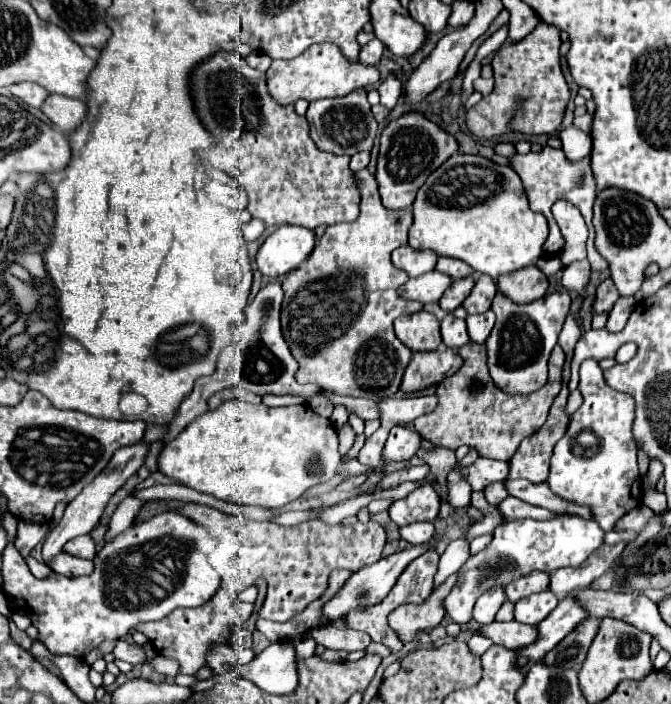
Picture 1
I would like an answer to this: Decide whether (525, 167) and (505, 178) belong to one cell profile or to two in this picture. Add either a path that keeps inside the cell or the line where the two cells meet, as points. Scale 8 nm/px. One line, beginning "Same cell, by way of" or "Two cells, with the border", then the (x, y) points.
Two cells, with the border (509, 165), (521, 178), (529, 208), (533, 212), (543, 214), (547, 219), (549, 235), (542, 249)

